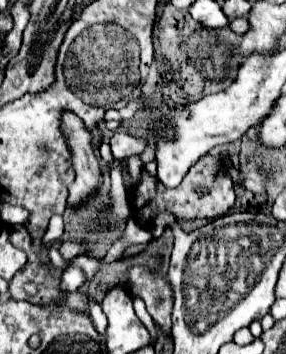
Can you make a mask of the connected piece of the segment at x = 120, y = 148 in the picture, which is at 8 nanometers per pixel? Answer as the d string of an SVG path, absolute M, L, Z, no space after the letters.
M117 132L113 138L111 138L111 142L109 142L109 146L111 146L111 152L113 152L113 160L123 160L125 156L129 158L129 156L133 156L133 154L141 154L143 152L143 148L141 148L141 144L139 144L139 138L125 138L125 136L129 136L129 134L125 134L125 132Z

